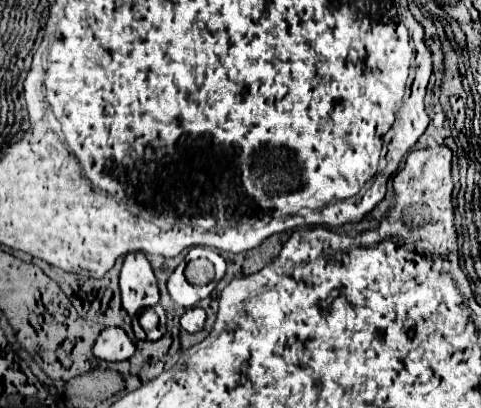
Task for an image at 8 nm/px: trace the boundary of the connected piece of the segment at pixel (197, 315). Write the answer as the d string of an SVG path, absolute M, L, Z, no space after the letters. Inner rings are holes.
M191 307L191 309L187 309L187 311L183 313L183 317L181 317L181 327L183 327L185 331L189 331L189 333L197 333L197 331L201 331L201 329L205 327L205 319L207 319L205 309L201 309L201 307Z

